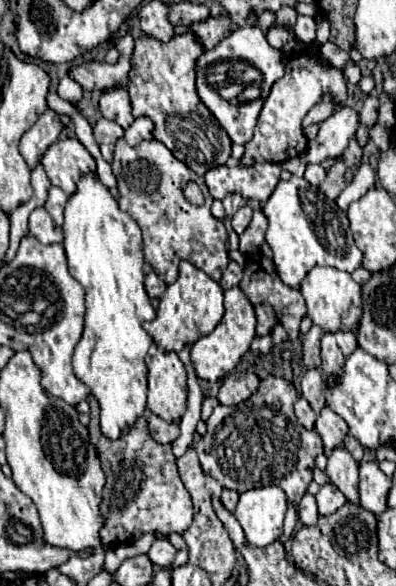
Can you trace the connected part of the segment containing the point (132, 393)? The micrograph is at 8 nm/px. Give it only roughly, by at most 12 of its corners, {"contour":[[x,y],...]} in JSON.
{"contour":[[95,175],[65,207],[87,313],[75,377],[121,439],[145,415],[155,309],[139,225]]}

